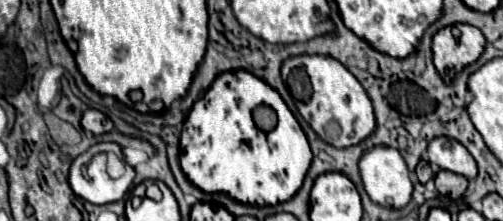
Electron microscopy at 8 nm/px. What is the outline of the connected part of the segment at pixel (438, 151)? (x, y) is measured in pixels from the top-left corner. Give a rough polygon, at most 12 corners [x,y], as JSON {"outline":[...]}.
{"outline":[[447,136],[429,142],[427,160],[469,180],[477,164],[461,142]]}

